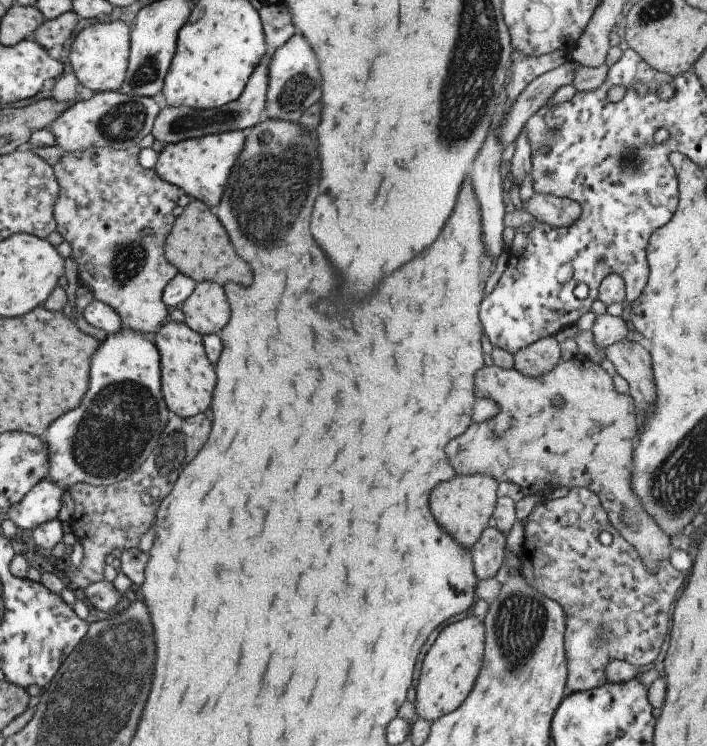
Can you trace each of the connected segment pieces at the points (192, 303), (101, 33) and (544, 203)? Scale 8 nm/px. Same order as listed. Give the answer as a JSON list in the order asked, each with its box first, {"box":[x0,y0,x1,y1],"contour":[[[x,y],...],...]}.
[{"box":[180,281,230,334],"contour":[[[212,281],[195,283],[194,290],[180,306],[186,324],[198,334],[214,334],[230,320],[230,306],[220,284]]]},{"box":[70,20,131,93],"contour":[[[122,20],[95,21],[74,36],[70,45],[70,62],[78,82],[88,93],[118,91],[122,86],[129,65],[131,27]]]},{"box":[523,190,581,227],"contour":[[[535,190],[529,202],[523,202],[529,212],[540,223],[550,227],[567,227],[581,215],[581,206],[572,199],[555,197]]]}]

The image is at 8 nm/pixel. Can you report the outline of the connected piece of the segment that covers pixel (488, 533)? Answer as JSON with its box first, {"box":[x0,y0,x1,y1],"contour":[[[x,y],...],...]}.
{"box":[470,527,505,581],"contour":[[[486,527],[470,549],[474,574],[480,581],[493,579],[505,558],[505,534],[496,527]]]}

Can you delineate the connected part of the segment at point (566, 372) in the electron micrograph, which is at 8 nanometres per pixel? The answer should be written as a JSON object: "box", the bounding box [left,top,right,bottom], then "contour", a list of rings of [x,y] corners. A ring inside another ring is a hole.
{"box":[446,356,673,573],"contour":[[[586,356],[561,360],[552,370],[537,377],[524,376],[514,368],[503,370],[495,365],[486,366],[476,374],[474,394],[495,401],[499,411],[486,424],[472,424],[468,432],[446,446],[446,456],[450,458],[456,474],[489,474],[499,483],[519,484],[527,496],[541,494],[544,497],[560,486],[590,489],[599,496],[609,522],[624,540],[637,548],[648,571],[656,573],[657,565],[669,560],[673,550],[669,536],[647,515],[642,501],[631,491],[632,457],[638,436],[634,399],[614,390],[612,375],[606,369]],[[558,398],[563,400],[561,405],[555,405]]]}

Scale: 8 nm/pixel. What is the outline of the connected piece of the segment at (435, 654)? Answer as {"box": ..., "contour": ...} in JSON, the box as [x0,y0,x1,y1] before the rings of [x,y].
{"box":[415,616,485,721],"contour":[[[468,616],[442,630],[442,634],[434,640],[430,650],[424,656],[422,672],[416,686],[415,709],[420,719],[435,721],[444,714],[456,710],[466,696],[470,694],[474,680],[478,678],[482,664],[482,652],[485,646],[485,626],[475,616]]]}

